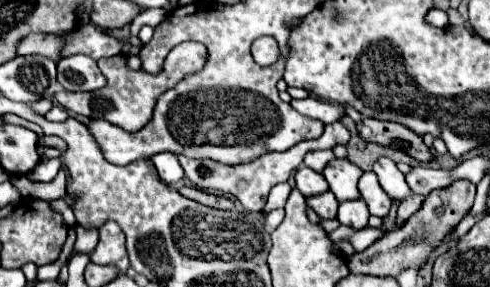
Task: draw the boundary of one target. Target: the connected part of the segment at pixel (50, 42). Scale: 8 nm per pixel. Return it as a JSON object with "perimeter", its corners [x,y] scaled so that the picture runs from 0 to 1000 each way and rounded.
{"perimeter":[[[59,118],[55,132],[43,139],[39,167],[35,167],[35,188],[39,195],[55,195],[55,188],[84,188],[92,202],[104,202],[104,209],[120,209],[124,202],[124,174],[137,146],[137,125],[133,132],[104,132],[100,118]]]}

